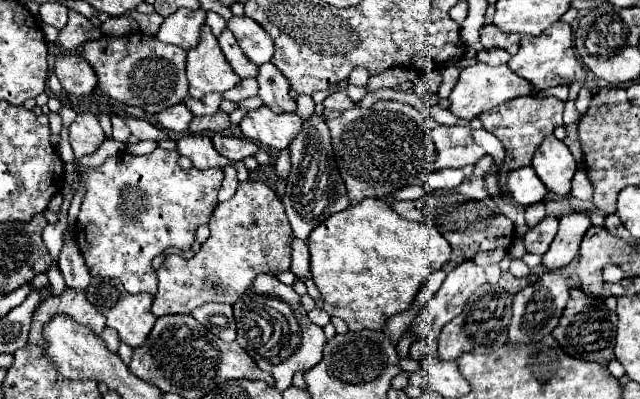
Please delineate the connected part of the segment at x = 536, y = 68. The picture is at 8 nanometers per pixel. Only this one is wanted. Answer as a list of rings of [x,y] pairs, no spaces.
[[[562,21],[552,23],[552,27],[544,31],[544,35],[532,37],[530,41],[522,37],[520,51],[510,59],[510,69],[516,75],[524,77],[534,87],[534,91],[542,91],[554,85],[572,85],[574,81],[580,81],[580,83],[586,81],[586,71],[576,59],[576,53],[572,47],[572,29],[568,23],[562,23]]]

